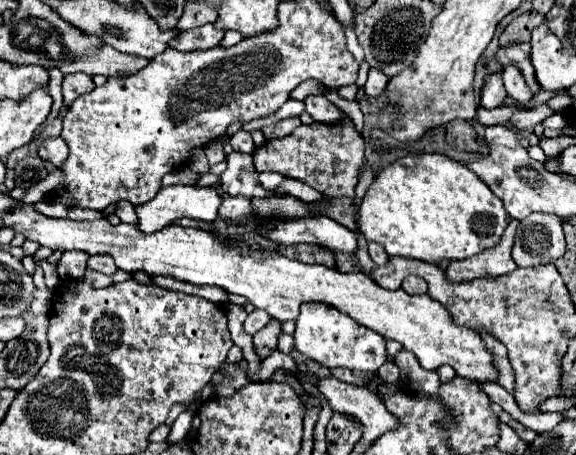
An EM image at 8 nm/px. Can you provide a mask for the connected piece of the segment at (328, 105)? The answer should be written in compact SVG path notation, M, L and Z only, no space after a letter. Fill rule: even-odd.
M324 94L320 96L308 96L304 100L306 112L314 118L314 122L320 124L340 124L342 122L342 110L338 110Z

